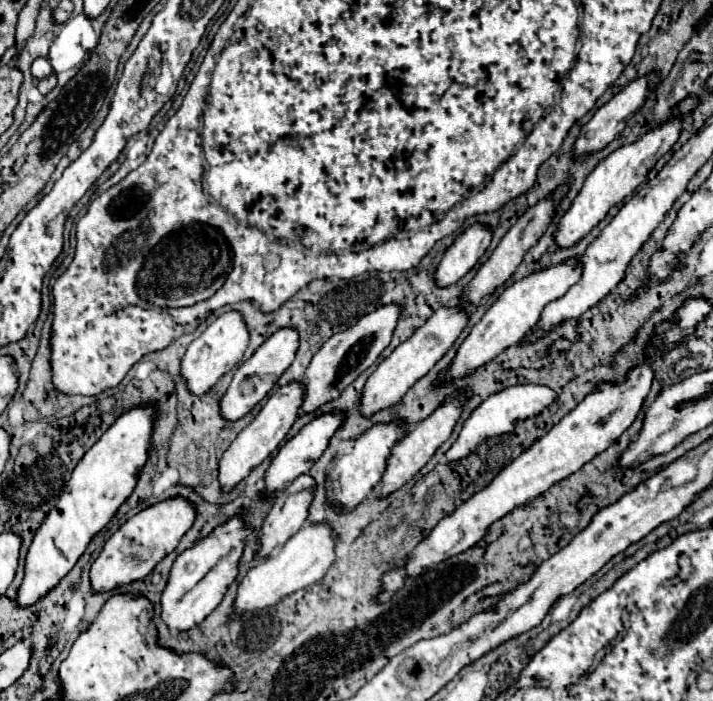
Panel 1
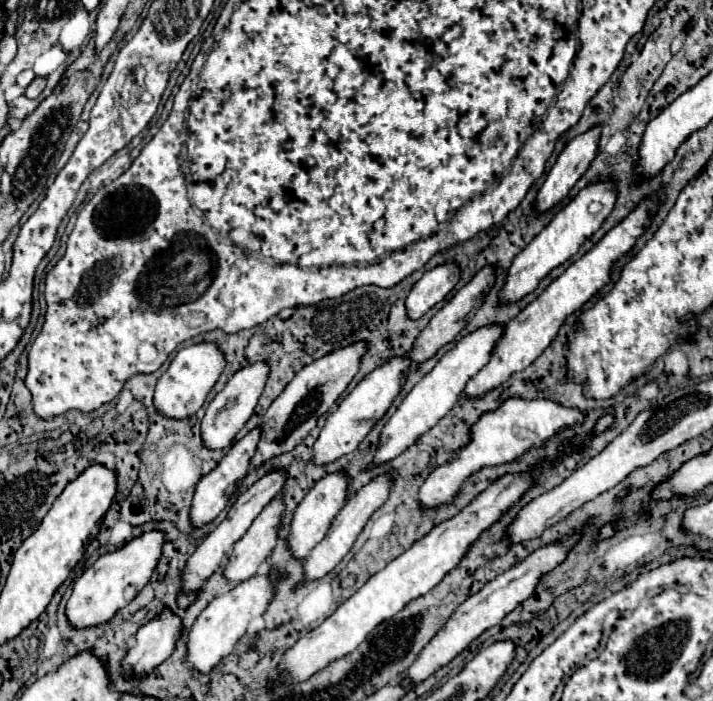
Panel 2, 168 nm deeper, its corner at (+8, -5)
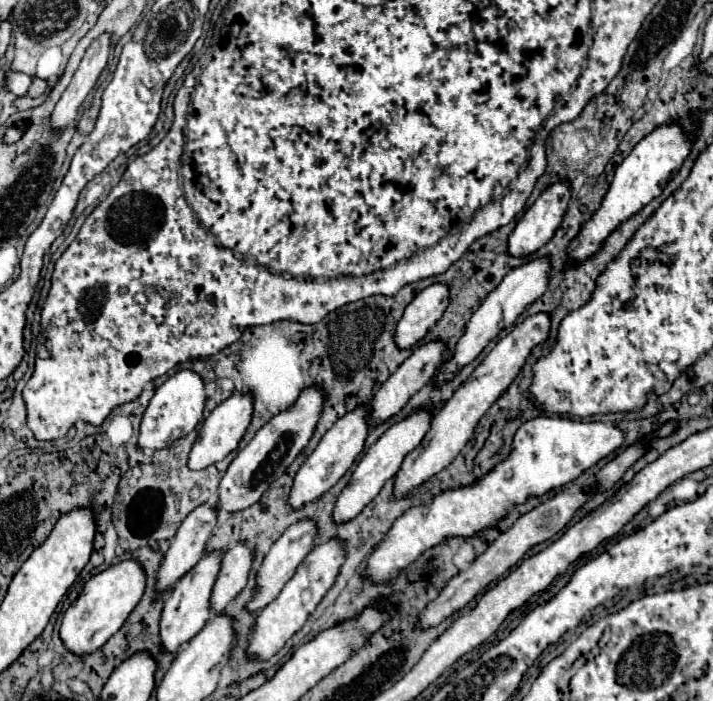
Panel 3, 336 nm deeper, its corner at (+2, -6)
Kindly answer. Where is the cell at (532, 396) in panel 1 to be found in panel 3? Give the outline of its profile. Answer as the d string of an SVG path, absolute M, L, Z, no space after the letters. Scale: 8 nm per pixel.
M545 415L525 421L513 435L507 459L499 461L487 475L483 475L483 479L477 479L471 487L455 487L451 491L443 491L443 495L435 495L435 499L427 505L427 513L423 513L423 505L415 505L411 511L405 511L371 553L363 575L377 583L389 581L393 577L391 571L407 567L425 549L451 535L473 535L483 527L495 525L501 517L505 517L509 507L573 481L585 469L621 447L621 443L623 433L601 421L571 421Z

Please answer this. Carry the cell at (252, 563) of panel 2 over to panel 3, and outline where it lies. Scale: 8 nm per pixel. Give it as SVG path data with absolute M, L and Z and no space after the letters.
M233 543L221 563L221 571L217 575L211 605L219 613L223 611L247 585L247 575L251 571L255 555L251 555L251 547L243 547L243 543Z

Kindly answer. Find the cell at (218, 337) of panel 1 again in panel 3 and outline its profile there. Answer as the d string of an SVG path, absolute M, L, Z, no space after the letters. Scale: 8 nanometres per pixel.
M181 369L175 375L171 375L159 389L155 389L155 395L143 415L139 447L141 449L163 449L171 445L175 439L181 439L187 433L191 433L197 427L197 423L203 419L205 401L207 401L205 383L199 373L191 369Z

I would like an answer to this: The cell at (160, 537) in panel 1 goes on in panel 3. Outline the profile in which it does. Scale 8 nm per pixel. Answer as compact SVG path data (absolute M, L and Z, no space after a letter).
M135 559L119 561L111 567L107 567L105 571L93 575L85 583L85 587L83 587L81 595L77 597L77 601L73 603L73 607L69 607L65 611L65 617L61 623L61 639L63 639L65 647L77 655L99 649L127 621L127 617L131 615L131 611L143 597L145 583L147 583L145 571L143 571L143 567L139 567L139 563Z

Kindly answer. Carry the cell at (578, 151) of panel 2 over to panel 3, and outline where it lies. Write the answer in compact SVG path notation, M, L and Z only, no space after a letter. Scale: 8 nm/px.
M571 183L549 185L539 199L523 213L509 237L509 253L513 257L529 255L541 249L559 227L567 203L571 199Z

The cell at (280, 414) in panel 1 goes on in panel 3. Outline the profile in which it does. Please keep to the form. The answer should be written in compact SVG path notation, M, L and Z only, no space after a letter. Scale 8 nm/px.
M203 503L185 517L161 563L157 577L159 591L171 591L175 581L197 565L205 553L205 543L217 525L217 517L219 511L215 511L215 503Z

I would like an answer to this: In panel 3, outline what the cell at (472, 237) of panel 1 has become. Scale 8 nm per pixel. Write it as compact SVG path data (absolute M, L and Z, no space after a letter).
M431 283L407 305L401 321L395 329L395 343L399 347L413 347L427 331L441 319L449 303L449 291L445 283Z

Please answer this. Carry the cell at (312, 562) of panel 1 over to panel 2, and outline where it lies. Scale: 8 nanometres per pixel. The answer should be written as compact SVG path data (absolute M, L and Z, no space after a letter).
M257 574L255 578L239 582L219 598L211 600L209 606L197 616L193 628L189 630L187 652L185 652L187 664L201 674L209 674L223 658L227 658L233 652L237 640L245 634L247 624L267 610L273 594L275 590L269 580L269 574Z

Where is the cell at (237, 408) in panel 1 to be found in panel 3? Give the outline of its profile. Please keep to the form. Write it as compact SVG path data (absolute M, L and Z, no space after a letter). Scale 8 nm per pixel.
M231 395L227 397L221 405L217 405L211 415L203 421L203 427L197 435L197 441L189 453L189 469L197 471L197 469L205 469L221 459L225 459L233 449L237 449L239 441L243 439L249 423L251 423L251 415L253 415L253 399L251 395Z

